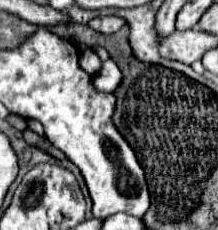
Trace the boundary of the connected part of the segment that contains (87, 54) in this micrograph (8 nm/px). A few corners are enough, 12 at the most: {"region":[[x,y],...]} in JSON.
{"region":[[90,48],[80,52],[81,68],[92,75],[101,68],[101,60]]}

